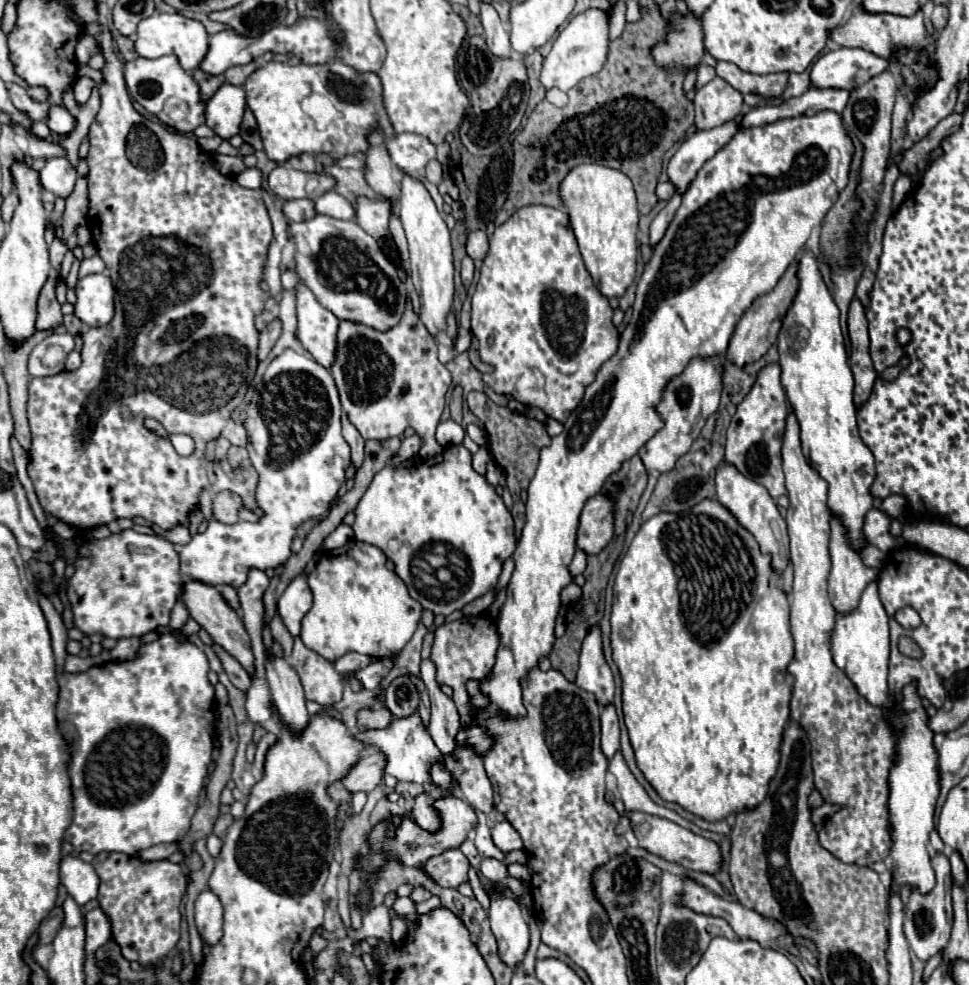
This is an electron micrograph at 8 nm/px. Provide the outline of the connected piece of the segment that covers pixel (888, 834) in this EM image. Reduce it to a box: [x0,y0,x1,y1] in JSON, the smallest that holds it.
[782,407,898,865]

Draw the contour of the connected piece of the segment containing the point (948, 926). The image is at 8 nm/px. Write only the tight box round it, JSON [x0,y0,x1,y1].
[904,853,952,961]

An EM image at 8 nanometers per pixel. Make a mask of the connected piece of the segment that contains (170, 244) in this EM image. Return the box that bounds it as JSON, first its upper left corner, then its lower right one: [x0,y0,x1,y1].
[28,23,272,529]

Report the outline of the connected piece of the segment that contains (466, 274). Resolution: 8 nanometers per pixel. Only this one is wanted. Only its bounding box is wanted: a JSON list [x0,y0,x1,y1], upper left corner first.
[462,255,474,289]

